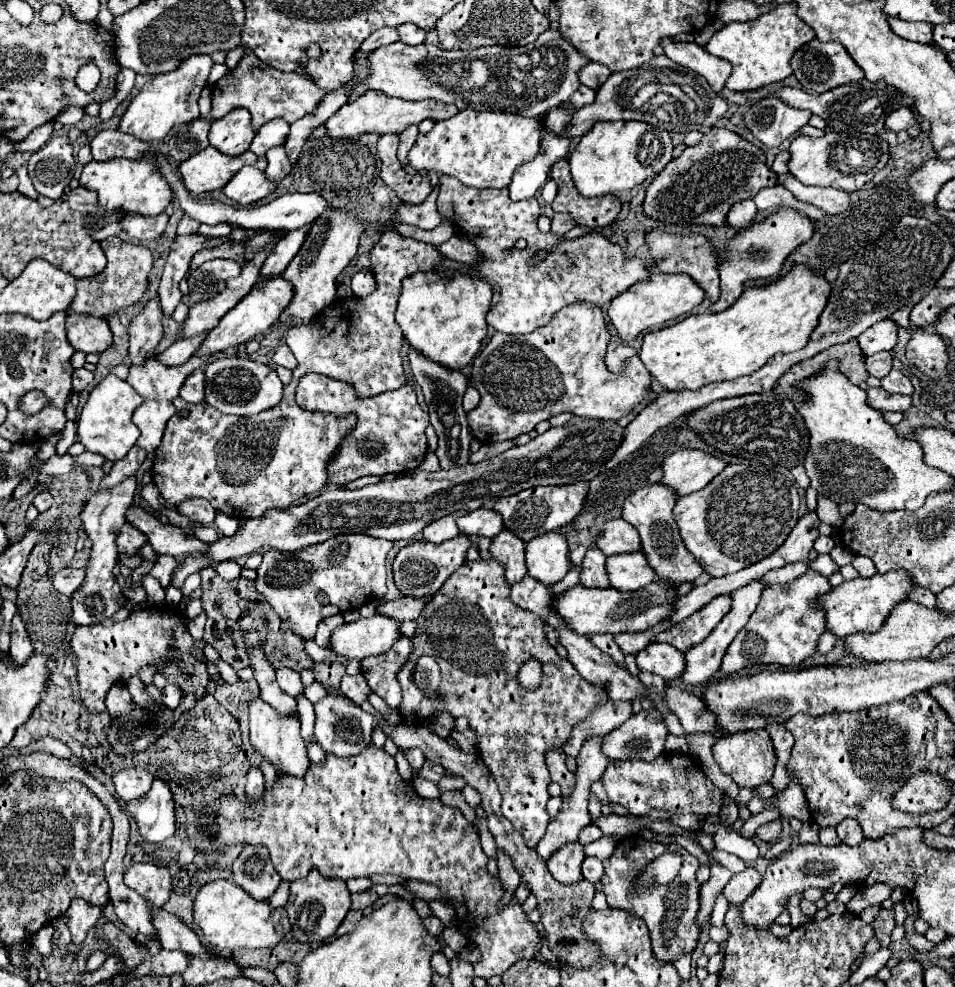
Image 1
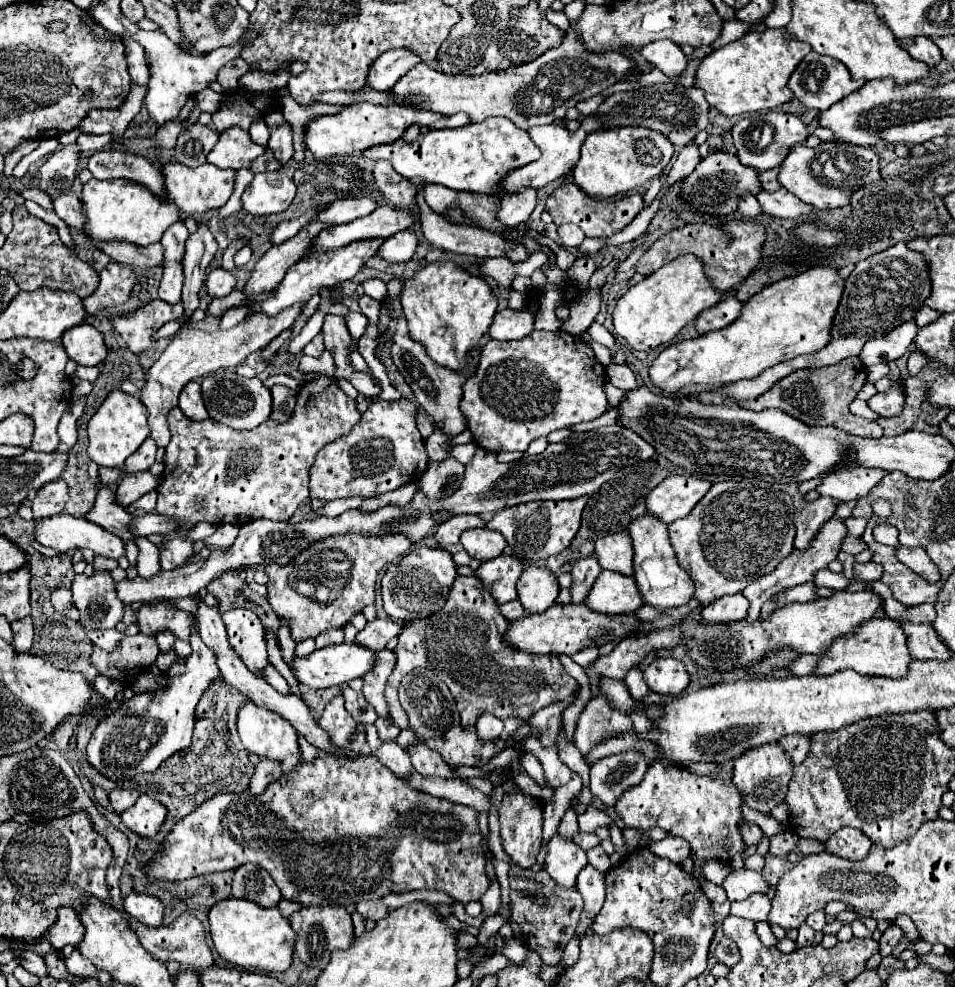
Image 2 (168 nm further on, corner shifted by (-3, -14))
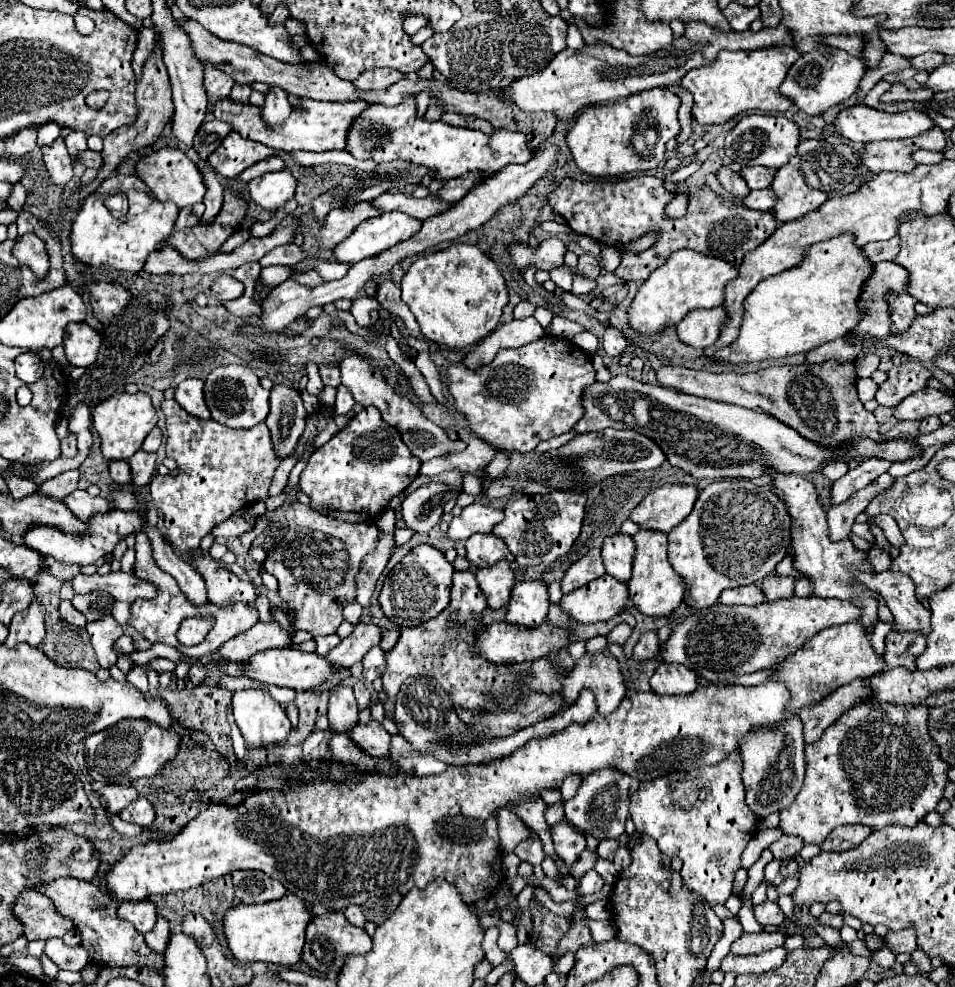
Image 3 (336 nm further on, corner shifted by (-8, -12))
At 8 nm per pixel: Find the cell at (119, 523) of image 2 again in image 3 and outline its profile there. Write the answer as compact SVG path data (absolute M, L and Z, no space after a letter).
M86 490L72 492L72 496L68 496L68 500L64 500L64 504L82 522L88 522L90 516L96 512L108 512L108 500L102 496L90 496Z

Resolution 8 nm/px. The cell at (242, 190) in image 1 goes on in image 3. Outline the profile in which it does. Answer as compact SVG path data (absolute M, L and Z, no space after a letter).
M290 170L268 172L260 178L254 178L250 184L250 198L266 210L278 210L286 200L296 192L296 178Z

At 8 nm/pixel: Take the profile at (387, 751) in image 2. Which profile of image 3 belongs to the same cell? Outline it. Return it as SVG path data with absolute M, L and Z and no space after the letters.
M370 720L368 724L358 722L356 728L352 728L352 732L346 732L346 734L354 744L360 744L360 748L364 748L370 756L374 758L388 756L390 734L376 720Z

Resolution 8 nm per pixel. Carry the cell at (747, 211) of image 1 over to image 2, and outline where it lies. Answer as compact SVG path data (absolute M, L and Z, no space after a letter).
M745 194L745 196L739 198L739 214L741 214L743 218L755 218L755 216L759 216L761 212L763 212L763 210L761 210L761 206L759 206L759 202L757 202L755 196Z

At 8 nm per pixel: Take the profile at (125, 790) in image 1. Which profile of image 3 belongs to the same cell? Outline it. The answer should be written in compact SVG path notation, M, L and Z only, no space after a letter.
M108 784L98 788L98 796L104 800L104 806L108 812L118 814L124 806L128 806L132 800L138 798L138 792L134 786L124 784Z

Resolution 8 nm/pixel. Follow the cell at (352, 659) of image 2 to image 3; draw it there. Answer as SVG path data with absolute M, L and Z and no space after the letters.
M280 648L280 650L264 650L252 656L252 660L242 662L244 664L244 674L250 680L256 680L260 684L274 684L274 686L284 686L292 690L310 690L322 682L326 682L332 674L336 674L336 668L332 668L324 656L318 654L308 654L298 648Z

